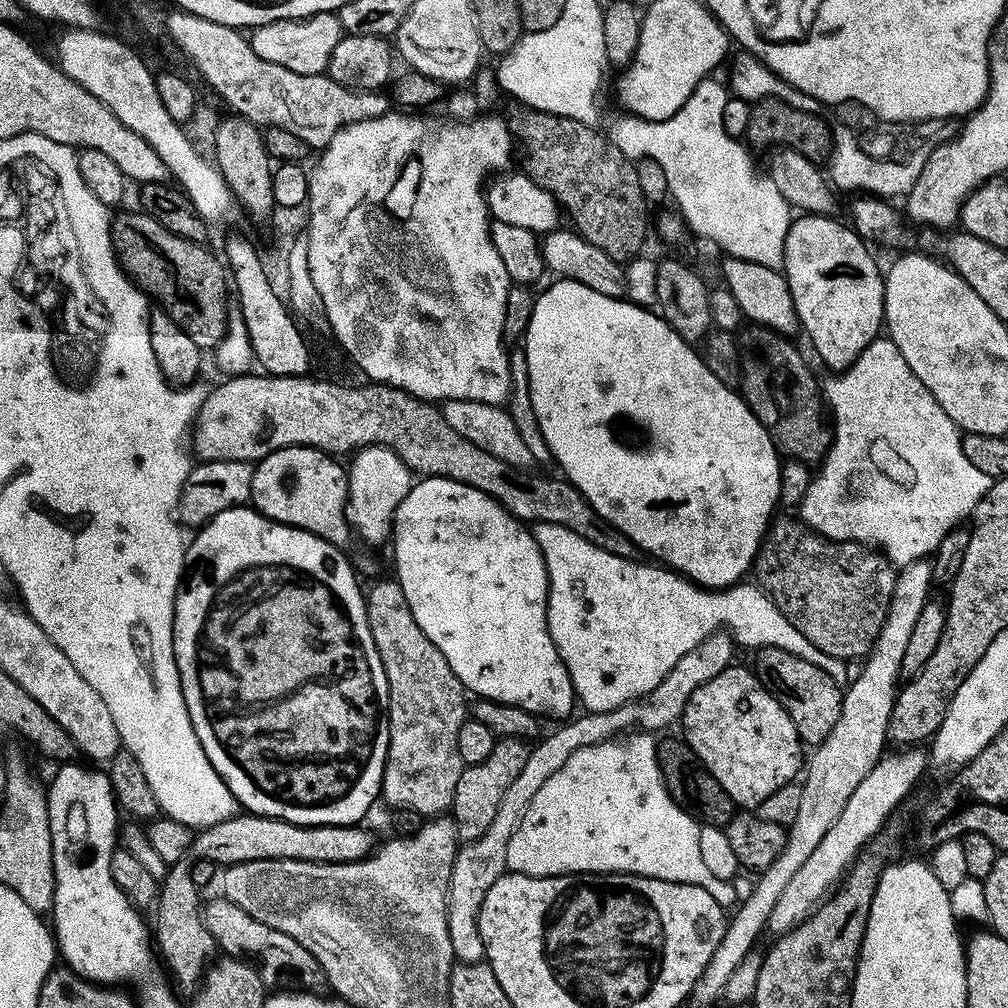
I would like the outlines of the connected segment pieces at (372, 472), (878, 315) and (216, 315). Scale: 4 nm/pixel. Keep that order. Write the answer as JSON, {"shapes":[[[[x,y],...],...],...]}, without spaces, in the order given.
{"shapes":[[[[371,444],[368,448],[361,448],[359,451],[355,453],[351,457],[352,465],[349,463],[347,465],[346,471],[348,473],[348,522],[353,533],[356,532],[361,536],[362,539],[365,540],[368,544],[380,544],[389,539],[392,534],[392,520],[396,516],[396,507],[402,502],[402,498],[406,498],[406,494],[412,488],[414,483],[414,473],[410,471],[410,469],[404,465],[402,462],[402,458],[398,458],[398,454],[394,454],[394,450],[390,450],[389,448],[383,448],[381,444]]],[[[800,214],[793,219],[792,225],[788,228],[786,234],[786,246],[784,247],[784,262],[782,271],[784,277],[788,279],[790,294],[794,298],[794,310],[797,318],[800,319],[800,328],[808,331],[808,336],[812,339],[812,344],[816,347],[816,352],[820,355],[820,360],[828,368],[833,368],[833,373],[839,374],[844,372],[856,359],[870,346],[873,340],[881,335],[882,325],[884,324],[884,278],[885,273],[882,268],[876,265],[876,260],[871,256],[869,245],[860,239],[860,236],[847,223],[839,224],[838,221],[832,220],[831,215],[817,216],[815,214]]],[[[143,210],[124,212],[112,220],[112,244],[129,280],[151,298],[202,350],[215,349],[228,331],[230,280],[221,257],[203,243],[187,240],[162,226]]]]}

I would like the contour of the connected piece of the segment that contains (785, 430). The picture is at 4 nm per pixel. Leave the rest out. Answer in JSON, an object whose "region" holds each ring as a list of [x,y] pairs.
{"region":[[[746,328],[739,333],[738,349],[741,368],[739,389],[748,409],[763,422],[777,449],[785,457],[793,456],[796,460],[805,460],[808,464],[814,463],[813,465],[823,461],[832,444],[833,433],[825,409],[824,412],[820,409],[822,392],[818,380],[816,384],[803,354],[791,344],[793,341],[789,337],[773,328]]]}

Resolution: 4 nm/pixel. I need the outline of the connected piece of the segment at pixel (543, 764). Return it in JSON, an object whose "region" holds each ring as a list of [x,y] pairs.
{"region":[[[724,630],[715,632],[712,636],[707,636],[698,646],[694,646],[694,650],[689,650],[686,654],[682,654],[682,658],[678,658],[678,662],[674,662],[674,666],[662,678],[661,684],[643,698],[636,698],[631,702],[621,703],[611,710],[589,711],[587,714],[584,714],[586,716],[580,717],[577,715],[575,718],[561,723],[564,725],[553,736],[546,737],[544,744],[538,745],[537,748],[535,745],[529,751],[526,758],[526,766],[522,766],[518,778],[514,778],[514,782],[510,782],[510,787],[506,790],[506,794],[502,794],[502,802],[498,806],[498,814],[494,814],[494,822],[490,822],[490,827],[487,828],[486,834],[482,834],[476,840],[461,843],[454,858],[452,877],[448,883],[448,929],[452,939],[452,950],[457,961],[465,964],[475,964],[485,959],[484,943],[478,930],[478,914],[482,906],[482,898],[486,898],[486,890],[490,890],[490,886],[494,886],[494,882],[498,882],[498,878],[504,875],[508,868],[510,838],[514,838],[514,830],[518,830],[520,819],[526,814],[526,810],[530,806],[536,791],[544,785],[544,780],[550,778],[555,771],[558,771],[564,760],[572,752],[584,749],[591,744],[603,744],[611,741],[615,737],[612,736],[615,732],[624,732],[627,728],[645,728],[648,732],[656,732],[659,728],[670,727],[675,720],[677,723],[684,715],[686,702],[690,702],[690,694],[694,694],[694,690],[698,690],[698,686],[706,686],[706,682],[710,682],[710,678],[718,678],[718,674],[722,674],[722,670],[733,667],[731,639],[733,640],[733,637]]]}

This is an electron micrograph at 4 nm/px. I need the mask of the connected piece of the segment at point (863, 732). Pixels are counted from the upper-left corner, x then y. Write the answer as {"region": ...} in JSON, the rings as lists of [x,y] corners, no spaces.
{"region":[[[929,559],[915,560],[897,571],[886,622],[883,623],[878,638],[863,661],[860,676],[845,689],[838,722],[823,742],[815,747],[815,753],[807,761],[801,781],[801,807],[794,822],[787,827],[786,846],[783,847],[782,854],[759,873],[758,882],[733,918],[731,915],[725,925],[718,949],[714,950],[706,970],[692,988],[692,1002],[700,1002],[706,1006],[723,995],[728,979],[738,967],[738,963],[742,962],[745,954],[757,945],[758,936],[767,929],[770,913],[774,910],[778,898],[782,896],[783,890],[786,890],[787,883],[794,878],[803,862],[810,858],[811,852],[819,842],[822,842],[823,835],[837,822],[846,802],[850,800],[851,794],[854,794],[855,787],[880,761],[885,751],[884,744],[888,742],[889,718],[900,684],[898,678],[901,679],[902,676],[902,658],[905,657],[906,645],[910,642],[911,631],[918,622],[922,607],[931,597],[931,586],[934,586],[934,581]]]}

